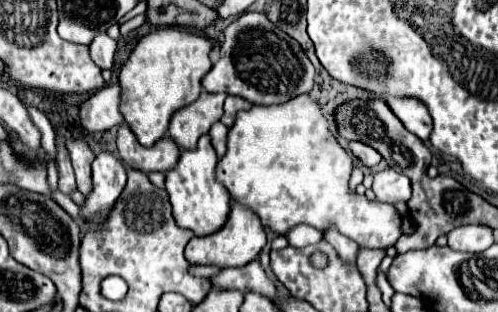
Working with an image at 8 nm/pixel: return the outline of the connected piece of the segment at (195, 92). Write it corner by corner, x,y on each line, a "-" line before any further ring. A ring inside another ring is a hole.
177,27
153,29
131,51
119,73
121,115
143,147
163,139
171,115
199,97
201,79
211,69
209,51
211,41
207,37

